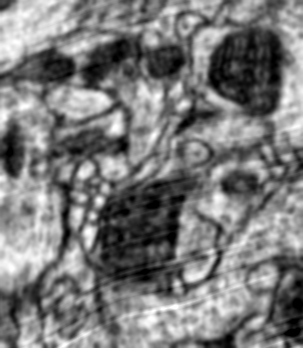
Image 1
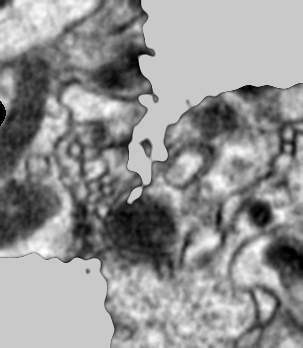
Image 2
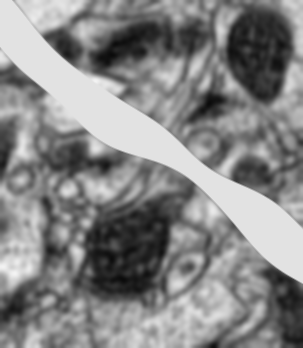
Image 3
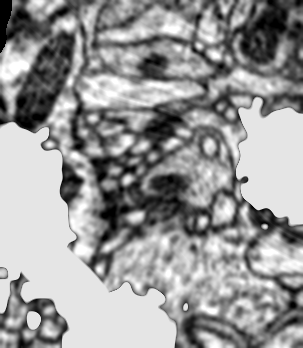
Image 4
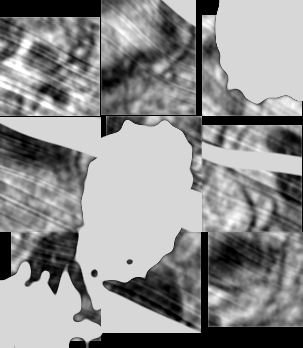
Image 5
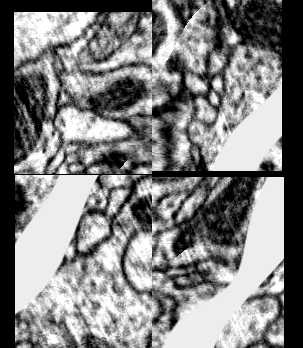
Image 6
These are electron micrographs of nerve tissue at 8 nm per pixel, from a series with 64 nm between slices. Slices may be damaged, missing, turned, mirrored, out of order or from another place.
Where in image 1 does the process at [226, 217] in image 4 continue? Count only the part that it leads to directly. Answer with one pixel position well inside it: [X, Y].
[197, 271]

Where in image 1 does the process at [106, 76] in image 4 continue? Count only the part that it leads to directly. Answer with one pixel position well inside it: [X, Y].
[76, 105]

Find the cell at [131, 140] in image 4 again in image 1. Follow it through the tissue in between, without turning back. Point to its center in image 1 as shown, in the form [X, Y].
[85, 171]

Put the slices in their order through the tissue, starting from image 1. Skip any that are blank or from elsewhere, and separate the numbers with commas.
1, 3, 5, 2, 6, 4

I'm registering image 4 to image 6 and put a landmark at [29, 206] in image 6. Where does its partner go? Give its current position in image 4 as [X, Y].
[200, 198]

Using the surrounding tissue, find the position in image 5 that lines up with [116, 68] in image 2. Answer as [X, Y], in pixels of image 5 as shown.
[227, 259]

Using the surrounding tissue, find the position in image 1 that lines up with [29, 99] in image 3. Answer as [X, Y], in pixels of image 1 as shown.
[42, 94]

